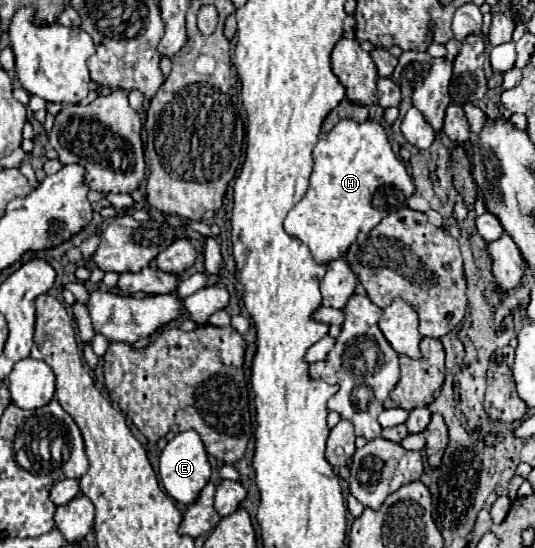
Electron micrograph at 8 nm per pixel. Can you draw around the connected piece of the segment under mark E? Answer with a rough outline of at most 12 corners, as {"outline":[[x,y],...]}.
{"outline":[[195,430],[163,450],[159,476],[171,498],[193,504],[211,478]]}

